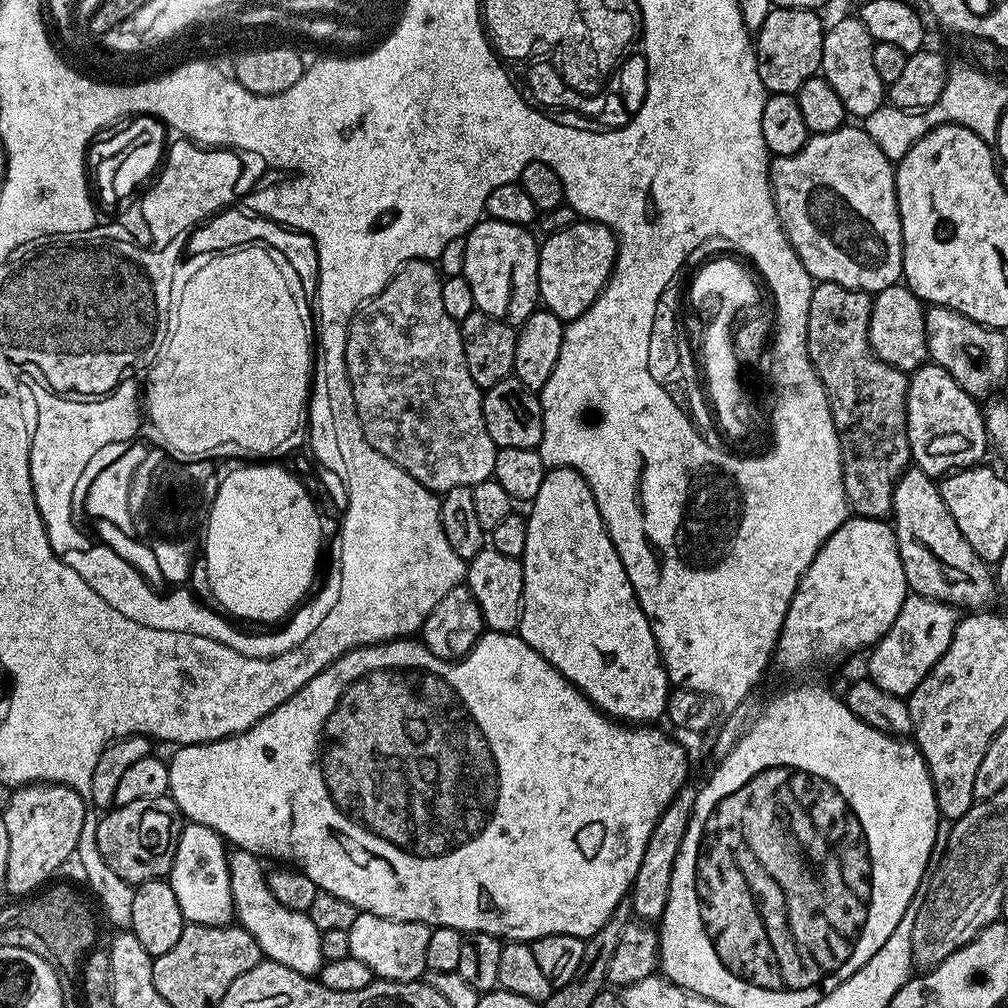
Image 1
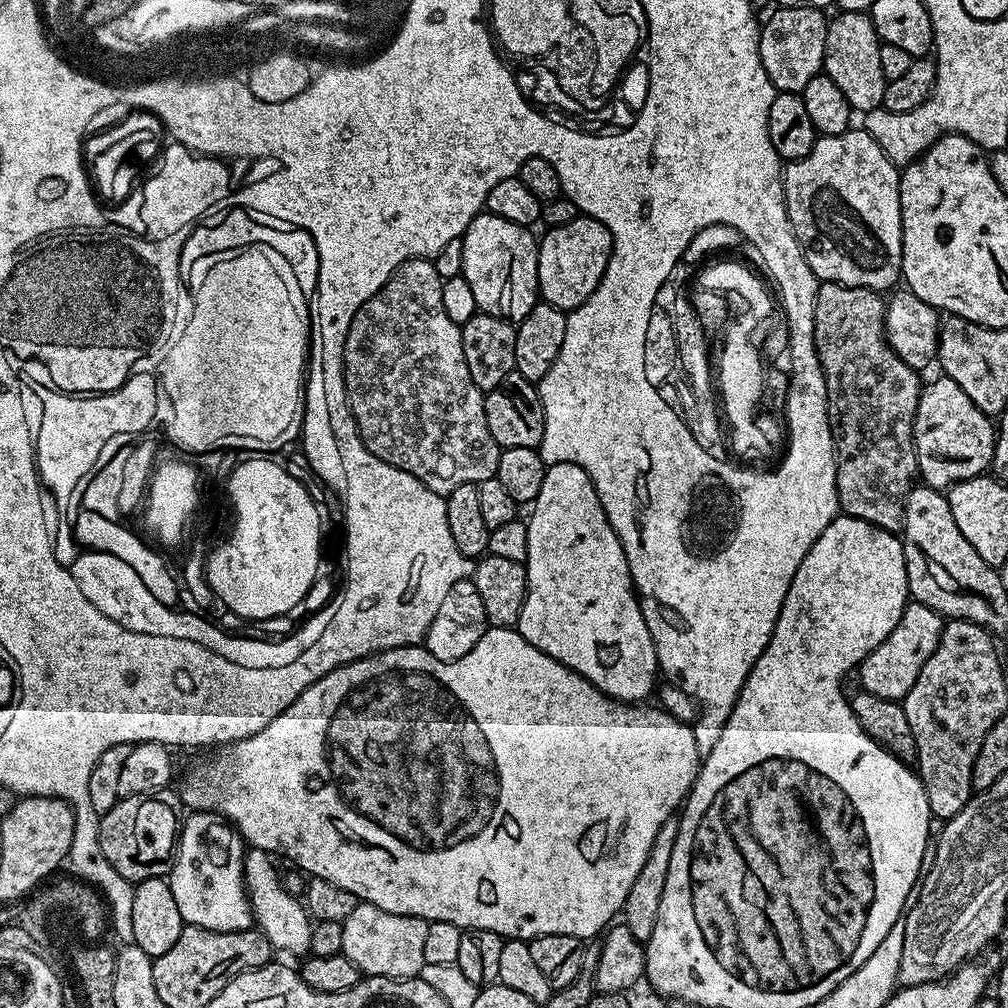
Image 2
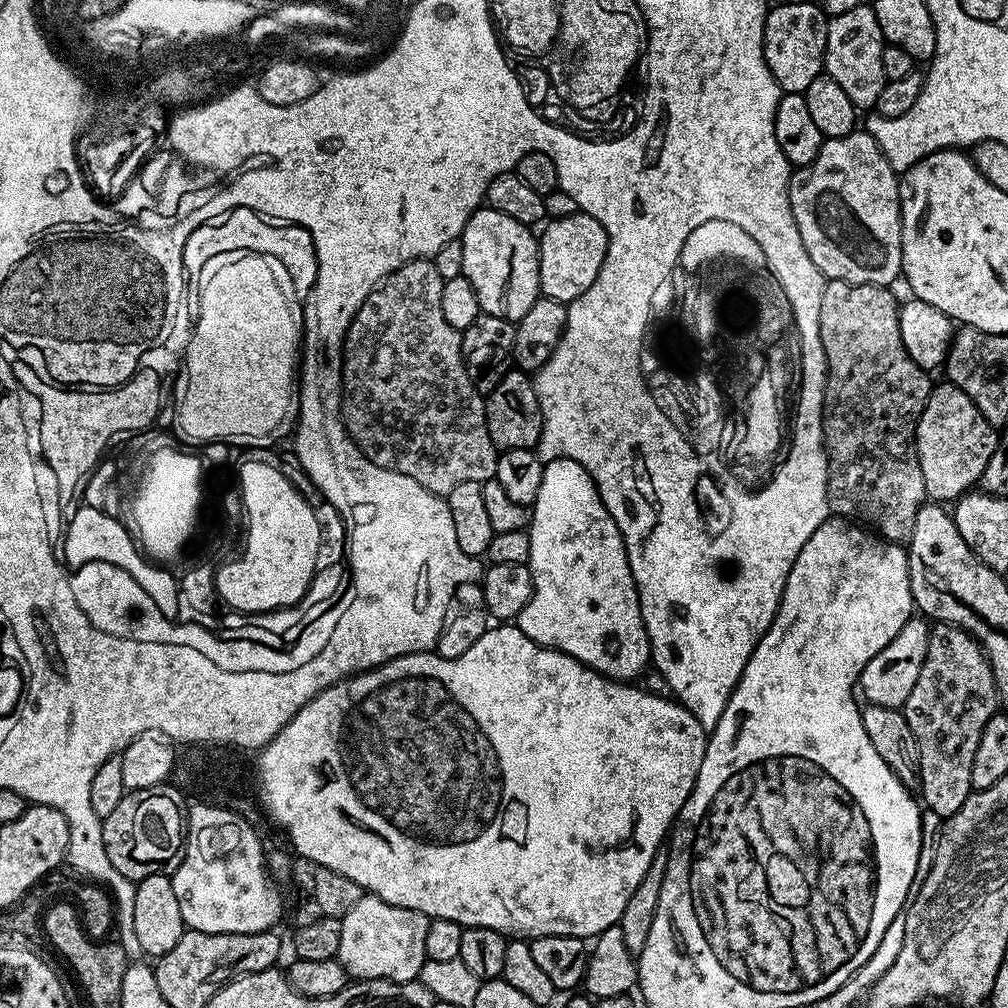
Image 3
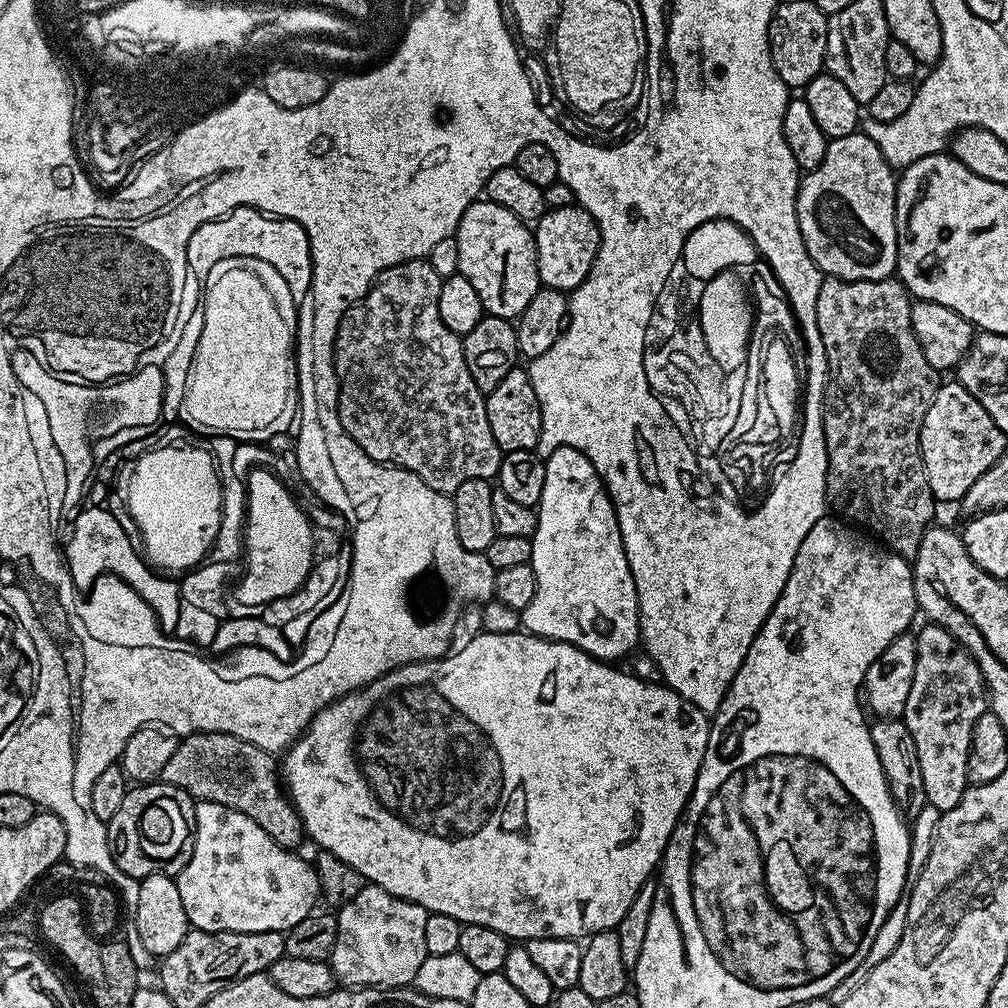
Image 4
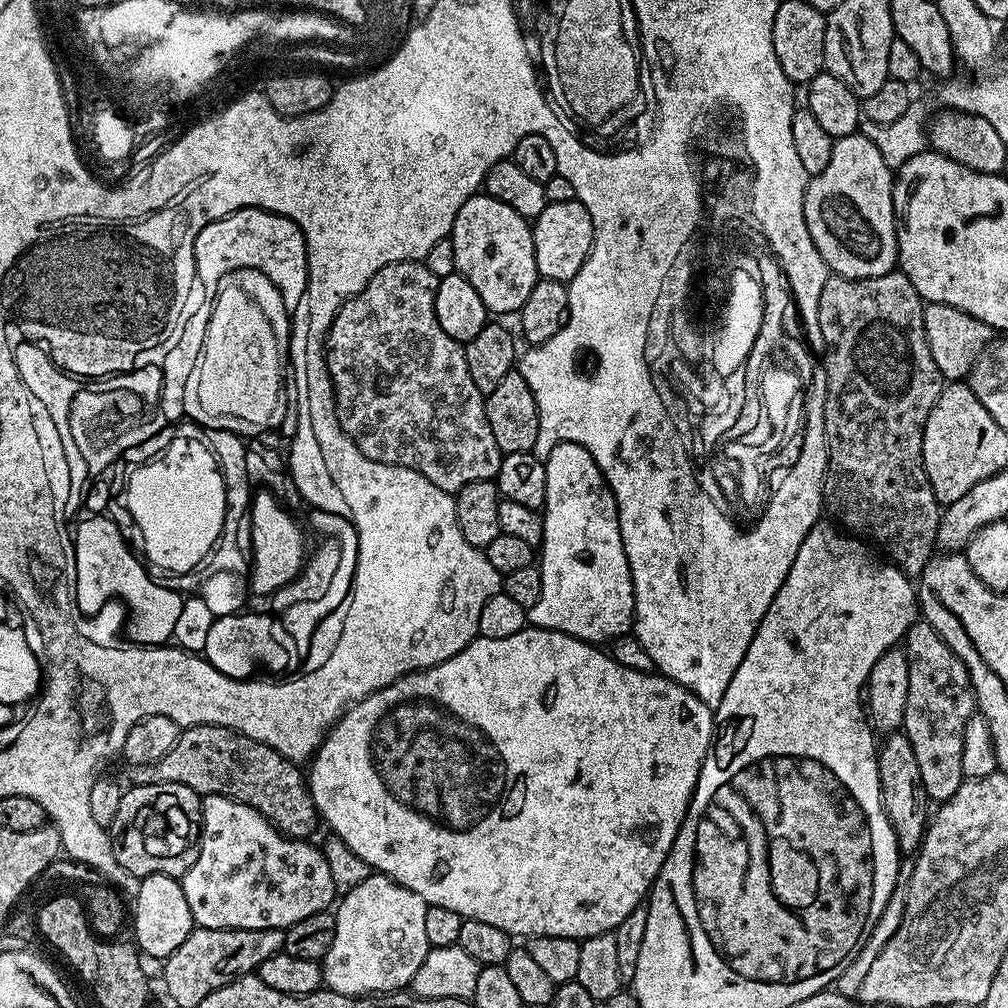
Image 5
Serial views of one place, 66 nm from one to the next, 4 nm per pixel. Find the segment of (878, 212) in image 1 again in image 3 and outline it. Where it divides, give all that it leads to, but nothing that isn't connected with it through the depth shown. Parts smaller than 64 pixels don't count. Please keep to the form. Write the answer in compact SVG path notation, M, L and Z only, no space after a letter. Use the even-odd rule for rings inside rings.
M853 130L845 136L825 139L818 158L805 168L796 168L786 184L794 222L802 234L802 246L810 254L810 262L828 280L845 280L847 284L895 285L901 275L900 245L900 180L898 173L886 162L878 142L863 130Z

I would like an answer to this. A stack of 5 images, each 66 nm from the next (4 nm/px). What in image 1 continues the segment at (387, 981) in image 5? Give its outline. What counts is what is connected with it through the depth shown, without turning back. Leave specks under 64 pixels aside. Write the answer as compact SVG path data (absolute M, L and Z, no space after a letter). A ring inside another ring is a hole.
M360 912L354 918L354 926L348 928L350 956L358 958L358 962L366 962L373 977L402 982L420 980L428 972L426 949L431 933L432 928L422 922L398 922L378 914Z

